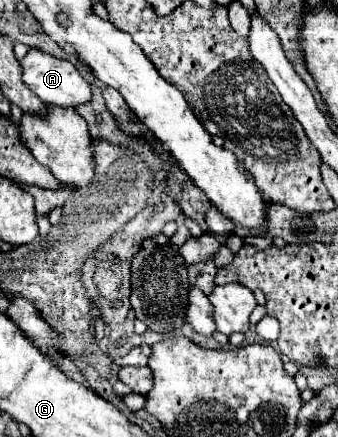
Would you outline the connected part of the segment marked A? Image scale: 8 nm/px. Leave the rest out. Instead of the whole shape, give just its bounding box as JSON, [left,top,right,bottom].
[19,49,91,107]

